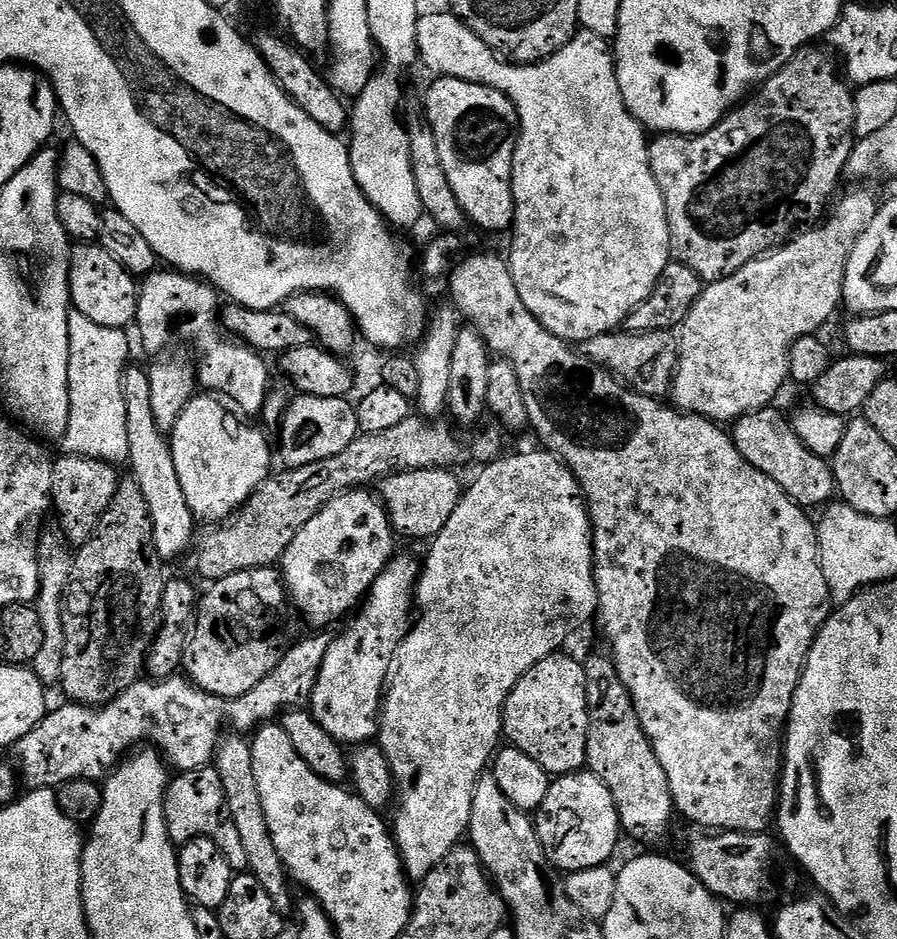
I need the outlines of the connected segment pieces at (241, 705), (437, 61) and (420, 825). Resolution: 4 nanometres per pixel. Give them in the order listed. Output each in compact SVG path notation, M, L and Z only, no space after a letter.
M316 630L305 640L300 640L296 645L284 653L284 657L246 694L233 700L224 700L221 696L211 696L209 692L197 688L191 680L177 674L166 680L151 680L141 678L131 684L123 694L116 697L108 704L89 706L75 702L64 702L57 712L49 711L44 719L30 734L26 734L14 746L16 752L15 763L18 765L19 775L29 789L38 788L57 789L61 784L71 780L103 781L111 776L116 765L125 759L143 740L149 740L151 747L164 757L165 761L177 773L193 772L199 768L209 767L215 761L216 750L220 747L223 724L229 724L231 731L236 734L252 734L256 729L273 723L277 718L283 717L289 710L300 710L311 705L314 686L318 682L318 670L326 658L326 650L330 650L334 639L333 633L328 630Z
M449 15L447 19L449 26L452 27L452 48L443 52L440 48L421 47L418 53L419 63L421 65L424 63L433 72L431 74L433 77L449 76L498 90L516 107L516 115L520 118L520 130L512 159L512 193L516 203L516 218L510 229L512 253L507 253L506 256L508 269L512 271L514 278L514 286L518 286L518 298L522 298L526 310L530 310L530 314L534 314L534 318L538 318L538 322L542 322L542 326L546 326L550 334L563 340L583 342L590 338L598 338L607 332L617 331L628 315L654 290L658 278L670 263L672 247L666 202L648 161L650 140L644 125L632 117L622 98L622 90L616 81L613 45L605 37L580 30L573 40L566 42L566 46L562 46L562 50L558 50L552 56L547 56L536 64L517 64L502 58L500 53L486 46L486 42L482 42L482 38L478 38L478 34L474 34L474 30L467 28L457 16Z
M547 450L539 451L540 452L520 452L517 456L507 456L507 454L501 455L499 458L493 460L491 464L483 465L483 467L479 469L480 473L477 474L476 481L474 481L469 488L467 485L467 487L463 489L454 514L450 514L450 522L448 522L446 526L442 526L442 530L431 541L430 547L432 547L432 549L429 550L428 557L423 557L422 571L414 593L414 600L419 607L421 604L424 609L422 609L421 612L419 609L414 623L409 627L408 633L404 635L404 641L398 646L398 650L392 659L392 670L388 677L382 707L380 709L378 743L380 748L384 751L384 756L388 760L388 765L392 771L392 779L394 781L394 792L398 797L394 804L394 809L396 808L396 828L394 824L396 849L400 851L400 858L404 861L405 872L407 872L409 877L416 882L419 882L423 880L424 877L428 876L430 870L434 870L434 866L438 866L438 862L442 862L442 858L446 858L446 854L450 854L450 850L457 848L461 841L465 839L468 827L470 826L470 806L474 802L476 783L479 782L481 776L485 775L487 768L484 767L486 767L487 764L489 767L490 761L495 757L502 744L504 704L508 700L508 695L512 693L514 686L518 686L520 679L525 676L535 664L542 662L547 656L557 655L557 653L563 649L560 647L562 647L563 644L566 643L567 640L570 639L588 619L591 621L593 617L595 617L596 608L600 604L600 592L596 589L596 561L592 558L592 519L588 517L588 506L584 502L583 492L580 491L580 483L576 481L575 474L573 474L573 472L552 452Z

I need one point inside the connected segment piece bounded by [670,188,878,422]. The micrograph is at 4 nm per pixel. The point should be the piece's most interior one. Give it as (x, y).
(733, 348)

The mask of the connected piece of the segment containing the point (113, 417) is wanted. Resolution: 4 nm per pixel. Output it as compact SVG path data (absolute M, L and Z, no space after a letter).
M72 310L68 313L70 422L62 447L69 456L104 460L113 466L119 465L119 460L127 461L128 439L122 377L129 363L128 334L122 328L98 326L98 322L90 322L90 318L81 312Z

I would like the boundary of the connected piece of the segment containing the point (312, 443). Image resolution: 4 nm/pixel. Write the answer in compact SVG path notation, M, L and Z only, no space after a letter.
M303 394L297 395L295 399L288 405L288 409L284 411L284 418L278 425L278 431L280 431L280 448L278 444L278 456L285 460L285 465L288 468L301 468L306 466L310 462L322 462L322 458L334 458L334 454L342 454L342 450L346 450L346 446L350 446L350 442L354 442L357 436L361 435L360 427L358 426L358 418L356 417L355 407L349 401L344 398L318 398L317 396L305 396Z

